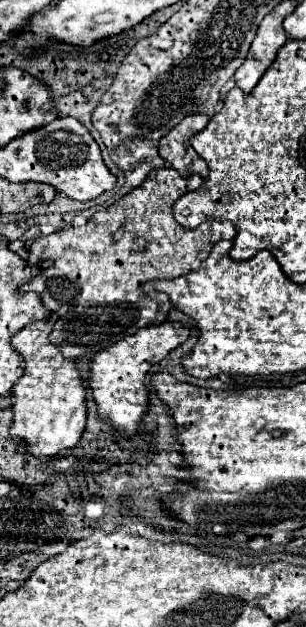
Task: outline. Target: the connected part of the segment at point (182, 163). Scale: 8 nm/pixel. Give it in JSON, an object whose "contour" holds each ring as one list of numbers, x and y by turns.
{"contour":[[193,113,175,125,159,143,159,155,175,169,181,177,199,173,207,177,207,163,191,147,191,137,203,131,209,123,209,117,203,113]]}

